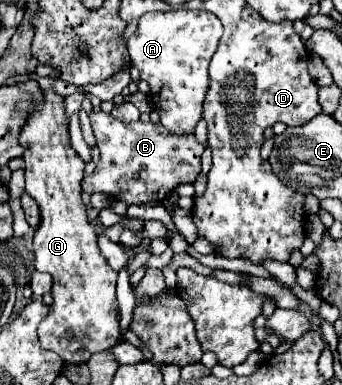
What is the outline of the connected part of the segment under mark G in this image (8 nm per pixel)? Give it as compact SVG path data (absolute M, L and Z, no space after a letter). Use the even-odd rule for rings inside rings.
M53 90L45 92L43 104L27 118L21 130L21 146L25 148L25 192L35 198L41 208L41 222L35 230L35 268L49 272L55 278L51 314L39 326L39 342L43 348L57 352L65 362L81 364L87 354L103 352L117 344L117 272L111 270L97 248L97 232L87 220L85 206L81 202L83 160L69 144L67 116L63 110L63 98ZM65 330L73 330L73 338L67 346L61 346ZM79 348L85 352L79 354Z

